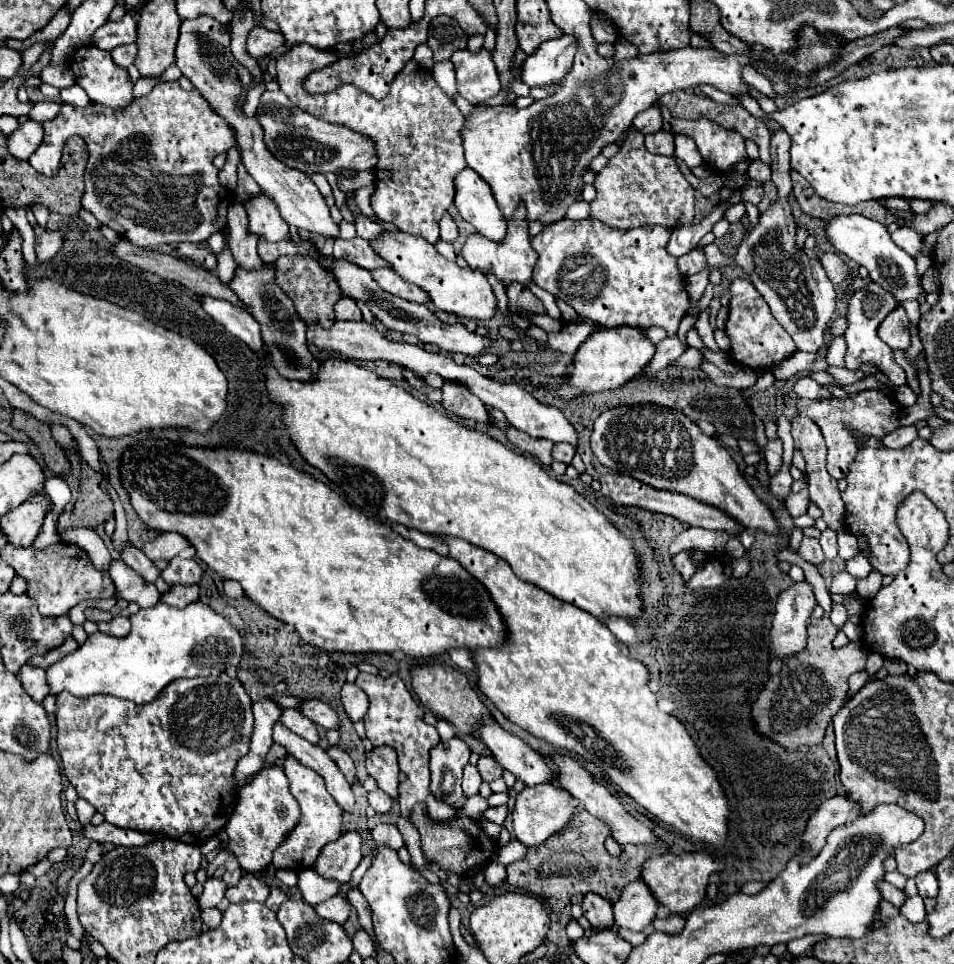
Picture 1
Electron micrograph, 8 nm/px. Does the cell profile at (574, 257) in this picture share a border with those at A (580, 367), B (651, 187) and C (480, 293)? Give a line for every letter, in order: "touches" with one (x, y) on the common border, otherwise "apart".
A: touches (621, 326)
B: touches (629, 228)
C: apart

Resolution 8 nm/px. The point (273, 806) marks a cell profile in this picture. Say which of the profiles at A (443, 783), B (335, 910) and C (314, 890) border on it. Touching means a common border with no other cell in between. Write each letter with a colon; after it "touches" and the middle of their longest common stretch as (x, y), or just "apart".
A: apart
B: apart
C: apart

